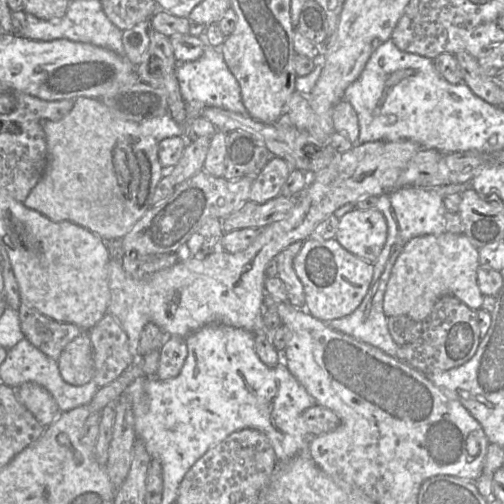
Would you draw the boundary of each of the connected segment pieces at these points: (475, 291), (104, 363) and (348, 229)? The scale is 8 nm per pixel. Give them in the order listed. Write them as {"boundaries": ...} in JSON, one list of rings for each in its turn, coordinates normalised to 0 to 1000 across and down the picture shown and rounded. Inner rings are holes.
{"boundaries":[[[[883,460],[815,474],[778,532],[760,595],[764,627],[802,625],[837,637],[853,625],[863,601],[889,585],[909,591],[938,615],[952,615],[960,585],[946,562],[950,528],[950,494],[919,462]]],[[[218,623],[179,651],[175,665],[183,683],[185,752],[200,770],[234,750],[268,710],[256,696],[252,663]]],[[[704,413],[673,435],[665,474],[700,506],[744,522],[764,488],[768,462],[766,435],[748,413]]]]}

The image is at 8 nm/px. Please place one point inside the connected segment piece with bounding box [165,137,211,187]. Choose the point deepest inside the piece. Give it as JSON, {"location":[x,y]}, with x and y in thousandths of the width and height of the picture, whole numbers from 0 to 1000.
{"location":[381,317]}

